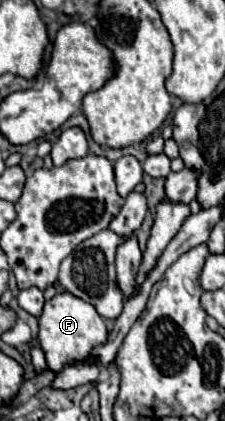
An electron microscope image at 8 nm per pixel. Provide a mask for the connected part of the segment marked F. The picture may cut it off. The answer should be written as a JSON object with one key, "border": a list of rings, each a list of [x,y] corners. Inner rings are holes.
{"border":[[[66,291],[56,293],[50,301],[44,303],[44,311],[42,311],[38,323],[40,323],[38,343],[40,343],[42,351],[46,353],[48,367],[56,373],[62,371],[70,363],[80,363],[80,361],[96,363],[98,359],[90,351],[94,347],[106,343],[106,339],[108,339],[108,329],[104,325],[104,319],[98,315],[98,311],[90,303],[86,303]]]}

